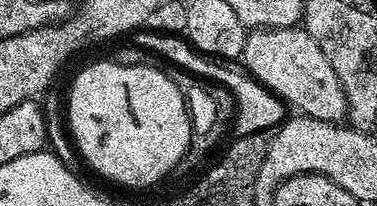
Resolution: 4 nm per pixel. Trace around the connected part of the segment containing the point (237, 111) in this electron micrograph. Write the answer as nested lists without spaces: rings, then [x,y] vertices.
[[[142,29],[137,32],[137,46],[142,47],[148,53],[159,55],[162,59],[167,59],[167,64],[180,67],[183,71],[189,71],[191,75],[199,80],[207,81],[211,79],[214,83],[219,83],[222,87],[227,87],[234,94],[234,132],[235,136],[251,135],[257,131],[269,132],[271,129],[277,128],[279,124],[287,118],[288,107],[283,103],[274,92],[259,83],[253,75],[245,70],[237,69],[233,71],[233,66],[227,65],[222,61],[215,61],[213,58],[207,57],[201,51],[194,50],[185,38],[177,39],[174,35],[161,35],[158,31],[150,31],[151,29]]]

